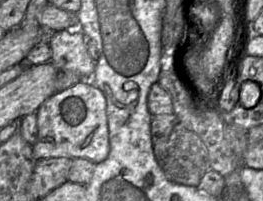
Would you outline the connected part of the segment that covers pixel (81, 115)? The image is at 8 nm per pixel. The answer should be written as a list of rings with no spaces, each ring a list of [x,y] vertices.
[[[90,80],[56,92],[37,110],[38,139],[31,145],[36,160],[49,158],[85,158],[98,164],[110,152],[107,103],[104,93]]]

